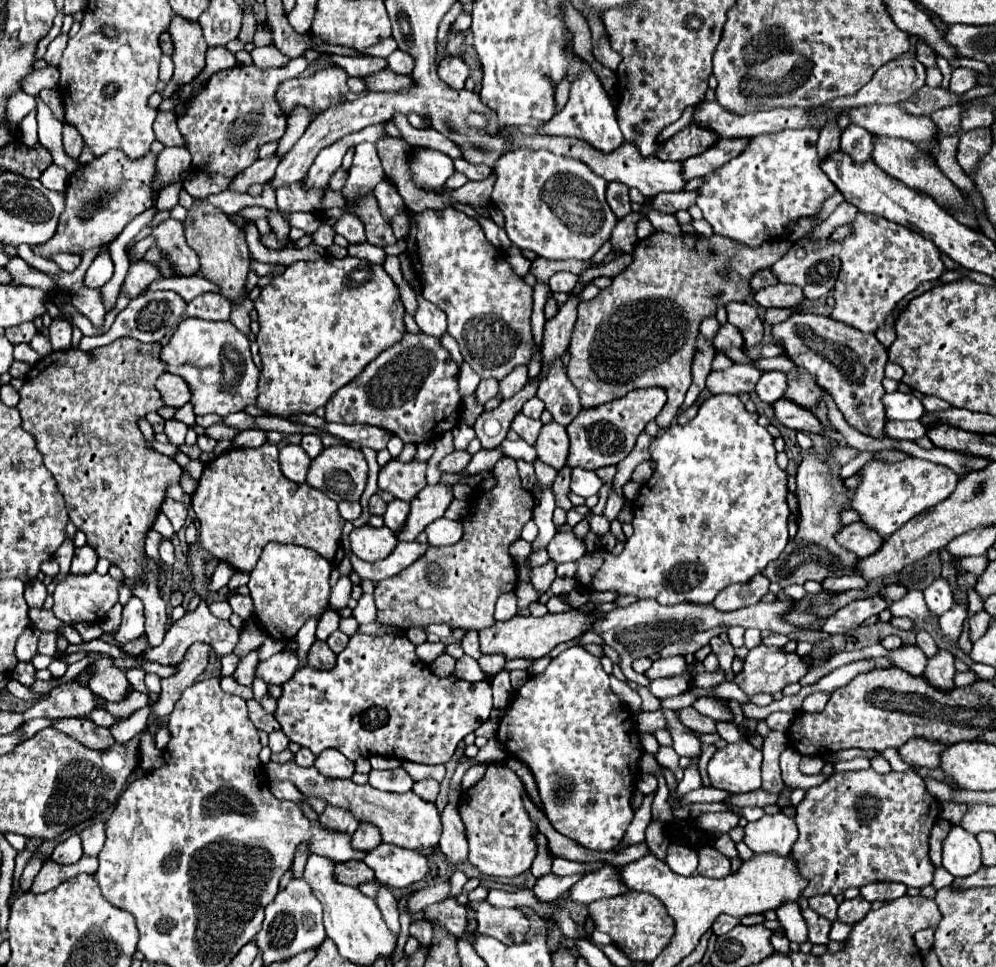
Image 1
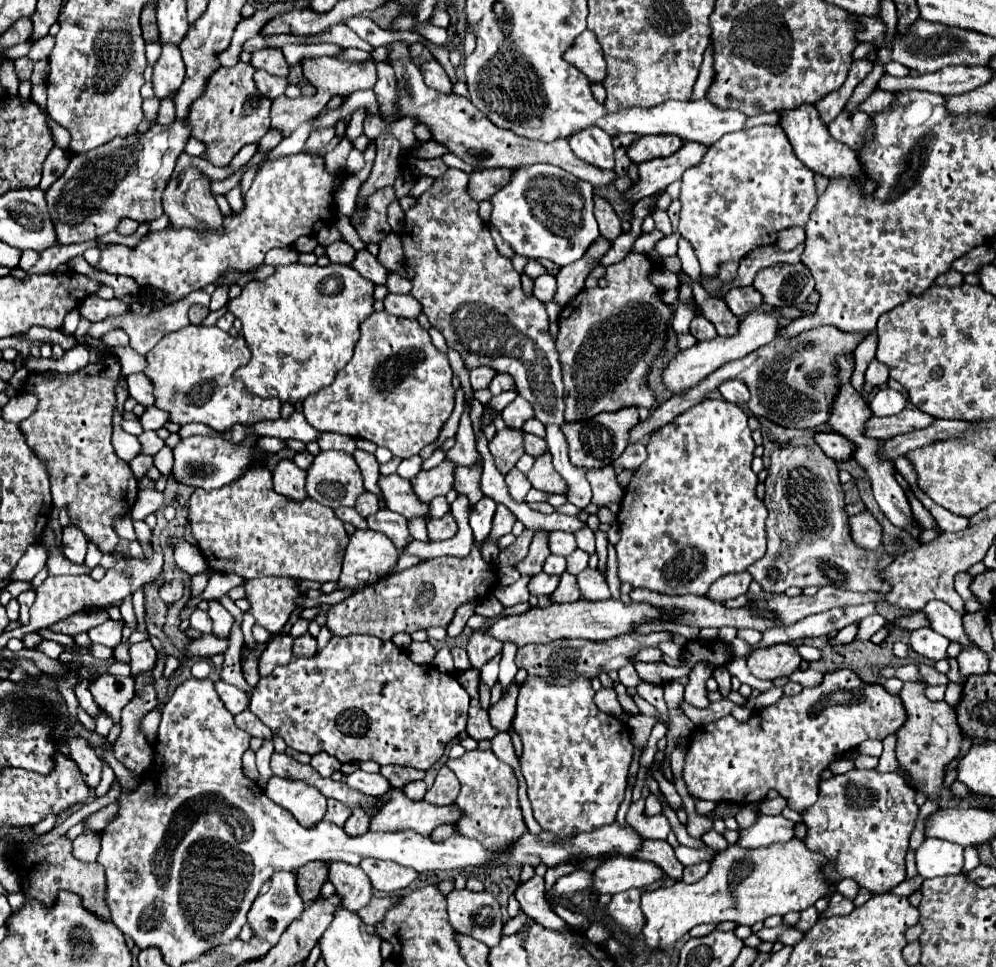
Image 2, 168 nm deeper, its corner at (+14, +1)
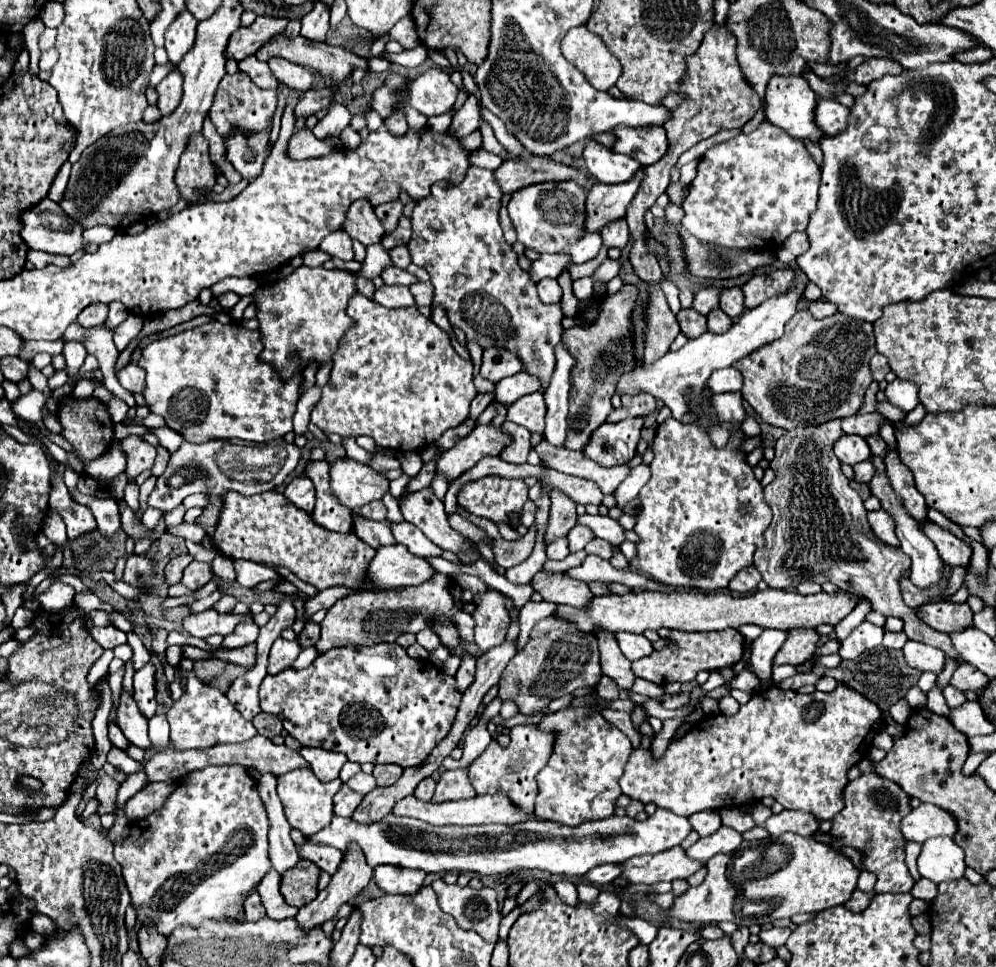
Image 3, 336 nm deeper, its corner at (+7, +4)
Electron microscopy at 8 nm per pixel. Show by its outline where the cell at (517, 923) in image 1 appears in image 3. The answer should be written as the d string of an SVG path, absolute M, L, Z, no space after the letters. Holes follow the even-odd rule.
M441 879L433 881L431 887L435 895L439 895L439 907L443 907L443 911L451 915L461 929L473 929L485 941L497 943L501 913L493 889L483 887L475 891L471 887L447 885Z

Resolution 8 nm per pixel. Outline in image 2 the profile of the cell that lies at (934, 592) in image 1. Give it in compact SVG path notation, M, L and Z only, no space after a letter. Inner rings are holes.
M932 600L928 602L928 606L924 606L922 612L926 614L930 626L936 632L946 636L948 640L960 642L964 648L972 646L972 640L964 634L964 628L962 628L962 614L956 614L946 602Z

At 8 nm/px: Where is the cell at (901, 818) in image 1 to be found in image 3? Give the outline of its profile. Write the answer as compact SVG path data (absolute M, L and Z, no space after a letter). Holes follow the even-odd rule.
M863 773L859 779L845 787L845 807L833 819L833 847L849 845L863 853L867 871L877 875L875 893L907 893L915 885L905 865L905 841L899 833L901 819L911 811L909 797L897 783L879 779L879 775Z

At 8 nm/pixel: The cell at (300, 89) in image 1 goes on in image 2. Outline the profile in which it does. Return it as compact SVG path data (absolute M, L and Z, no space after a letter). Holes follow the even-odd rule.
M256 70L254 74L254 80L256 80L256 86L262 94L266 94L270 100L278 98L280 94L284 94L286 86L288 86L288 80L286 78L276 78L264 70Z

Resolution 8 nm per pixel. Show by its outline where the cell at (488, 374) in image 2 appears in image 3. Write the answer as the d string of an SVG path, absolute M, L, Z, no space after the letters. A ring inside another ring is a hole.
M487 347L483 349L483 361L481 361L481 375L493 383L499 379L511 377L523 369L521 359L517 353L507 351L503 347Z

